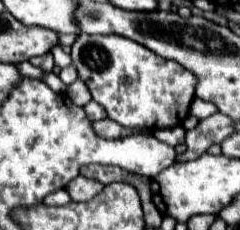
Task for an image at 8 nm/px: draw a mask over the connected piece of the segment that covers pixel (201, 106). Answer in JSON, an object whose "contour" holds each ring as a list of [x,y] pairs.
{"contour":[[[195,98],[195,100],[191,102],[191,110],[189,110],[189,114],[193,114],[193,116],[199,118],[199,120],[203,120],[203,118],[215,114],[215,112],[217,112],[217,108],[215,108],[213,104],[209,104],[209,102],[205,102],[205,100],[199,100],[199,98]]]}

